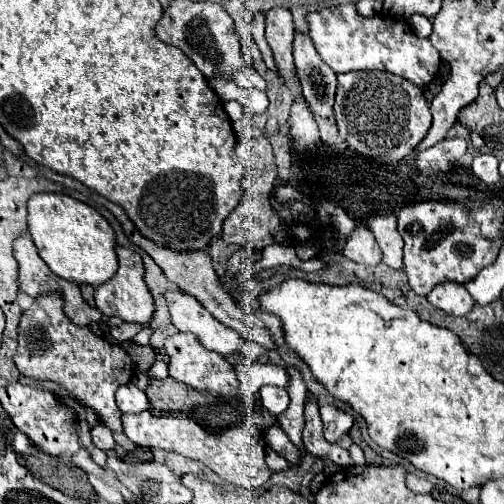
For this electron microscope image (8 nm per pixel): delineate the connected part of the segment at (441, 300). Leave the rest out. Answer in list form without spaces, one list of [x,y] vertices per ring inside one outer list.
[[[456,283],[436,285],[436,289],[432,289],[432,293],[426,299],[434,307],[438,307],[450,315],[456,315],[456,317],[466,315],[474,307],[470,293],[464,289],[464,285],[456,285]]]

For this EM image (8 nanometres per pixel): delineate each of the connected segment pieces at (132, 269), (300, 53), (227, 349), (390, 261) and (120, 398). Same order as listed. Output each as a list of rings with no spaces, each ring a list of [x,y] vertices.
[[[116,247],[116,257],[118,257],[118,271],[114,273],[112,279],[96,287],[96,293],[94,293],[94,301],[98,299],[96,307],[106,317],[122,317],[128,323],[148,325],[152,319],[154,305],[152,305],[152,295],[148,293],[148,287],[144,283],[142,257],[136,251],[126,247]]]
[[[294,31],[292,55],[304,99],[310,103],[316,115],[334,121],[332,105],[336,91],[336,73],[332,73],[332,69],[322,61],[308,33]]]
[[[166,291],[164,297],[168,303],[170,321],[178,331],[194,333],[206,349],[220,355],[238,353],[242,349],[244,339],[236,331],[216,321],[196,297],[184,291]]]
[[[376,215],[368,219],[368,227],[376,235],[382,249],[382,261],[392,269],[402,269],[402,237],[396,229],[394,215]]]
[[[128,383],[118,387],[116,405],[122,413],[142,413],[144,409],[148,409],[148,397],[134,383]]]

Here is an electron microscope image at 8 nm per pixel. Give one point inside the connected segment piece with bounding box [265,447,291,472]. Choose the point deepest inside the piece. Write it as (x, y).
(276, 463)

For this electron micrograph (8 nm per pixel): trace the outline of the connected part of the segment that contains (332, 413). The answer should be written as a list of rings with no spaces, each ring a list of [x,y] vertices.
[[[322,405],[320,417],[324,425],[324,439],[330,443],[336,443],[336,439],[340,439],[346,431],[350,431],[354,421],[352,415],[348,415],[346,411],[340,411],[334,405]]]

